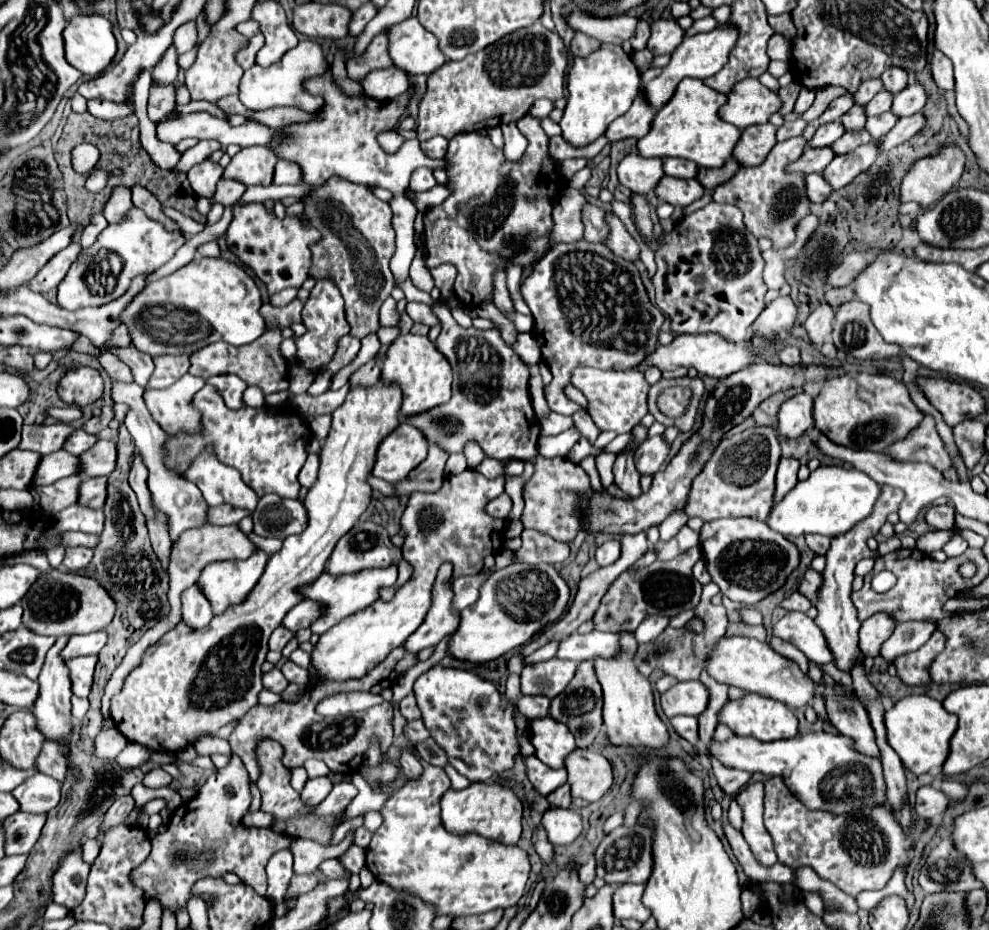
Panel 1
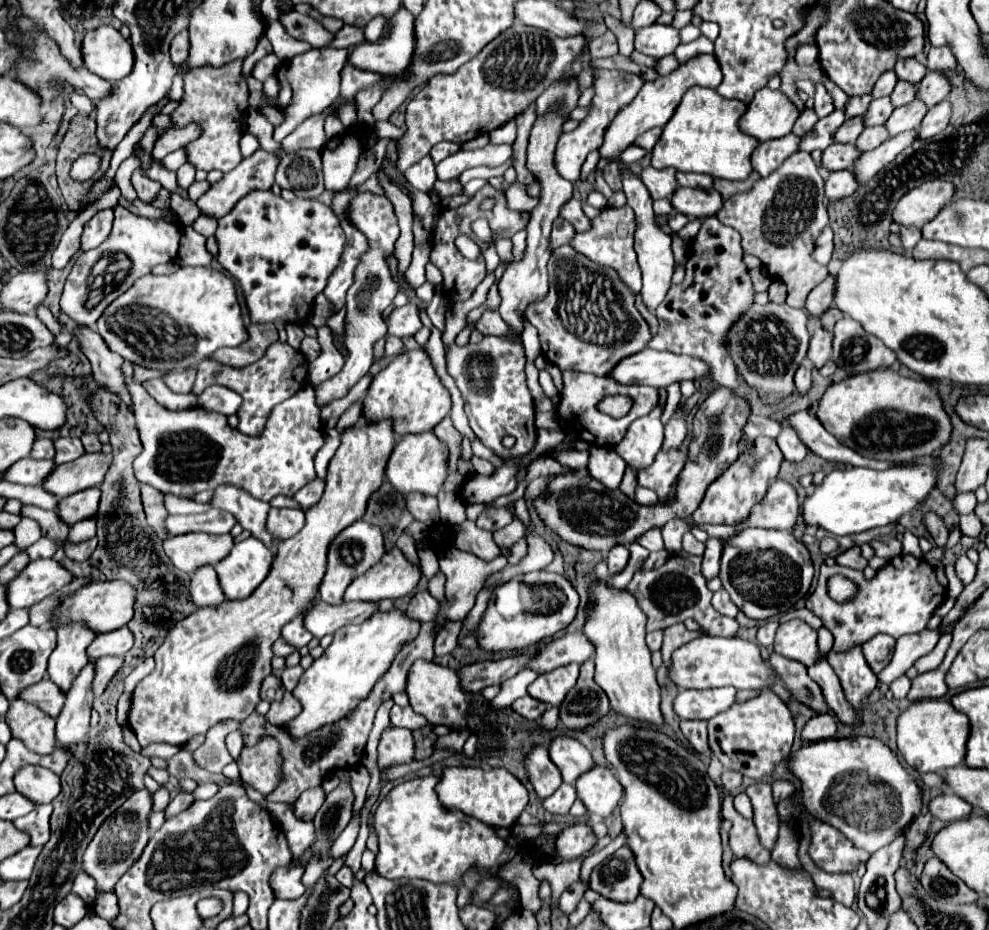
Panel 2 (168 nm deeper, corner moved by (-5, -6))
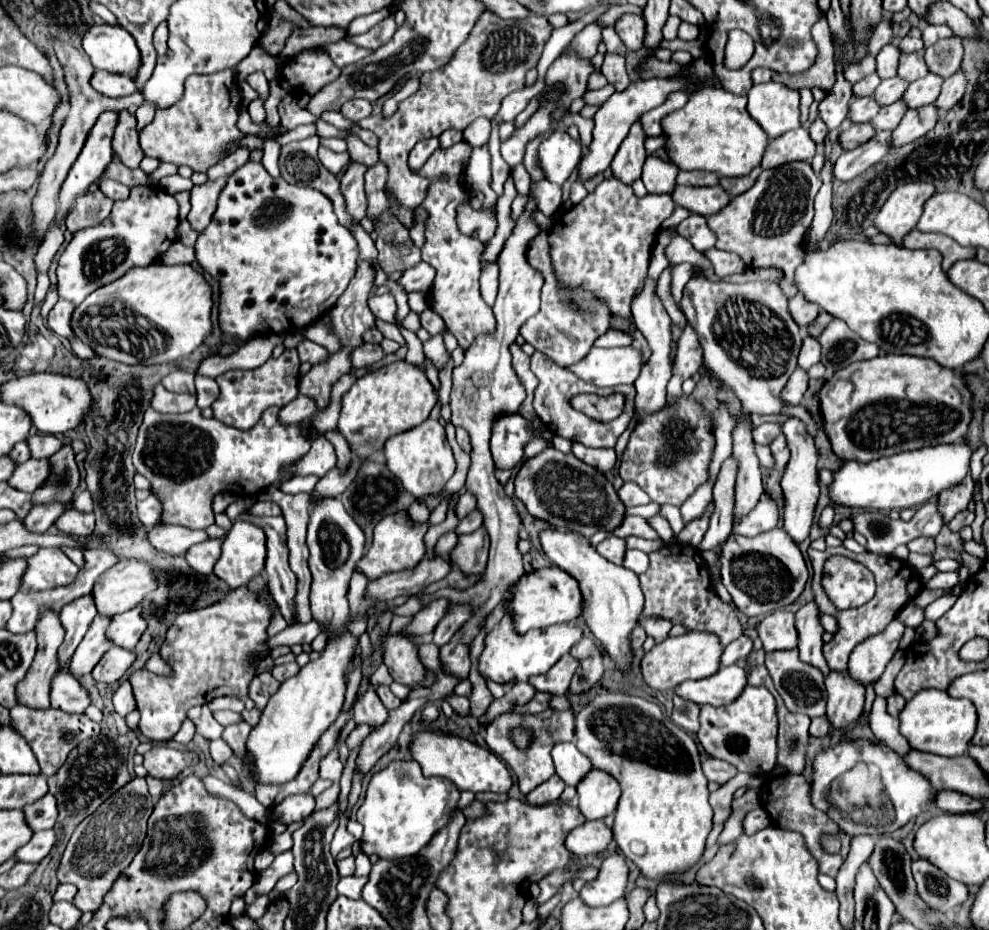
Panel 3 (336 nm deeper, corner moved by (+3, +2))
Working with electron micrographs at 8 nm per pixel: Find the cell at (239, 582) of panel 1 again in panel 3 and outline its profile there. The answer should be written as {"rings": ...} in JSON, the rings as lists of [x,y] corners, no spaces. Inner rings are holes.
{"rings":[[[236,520],[222,542],[222,554],[214,566],[214,574],[224,580],[228,588],[238,588],[242,584],[248,584],[264,570],[264,560],[264,532],[254,524]]]}

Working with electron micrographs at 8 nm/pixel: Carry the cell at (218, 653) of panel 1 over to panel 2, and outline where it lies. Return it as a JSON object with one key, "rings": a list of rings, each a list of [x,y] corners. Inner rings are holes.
{"rings":[[[390,420],[348,428],[340,434],[340,438],[342,444],[330,460],[326,490],[320,502],[306,512],[306,526],[296,536],[284,540],[278,546],[270,576],[266,576],[262,588],[258,588],[258,592],[254,592],[254,596],[248,596],[246,600],[224,600],[218,606],[198,608],[192,616],[186,616],[168,632],[164,644],[154,654],[156,670],[150,676],[146,676],[132,694],[132,710],[128,716],[128,724],[134,730],[142,748],[154,742],[184,746],[192,736],[206,734],[216,722],[224,718],[246,720],[254,712],[256,704],[260,702],[260,684],[272,672],[270,660],[274,656],[274,640],[280,638],[282,626],[292,616],[298,616],[298,612],[306,612],[310,600],[316,598],[318,584],[322,582],[322,576],[326,572],[326,546],[338,532],[342,532],[342,528],[350,526],[352,522],[364,516],[366,498],[370,498],[370,494],[380,488],[384,480],[386,462],[396,444]]]}

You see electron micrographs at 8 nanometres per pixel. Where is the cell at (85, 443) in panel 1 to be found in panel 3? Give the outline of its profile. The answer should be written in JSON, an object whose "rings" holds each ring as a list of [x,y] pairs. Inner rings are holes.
{"rings":[[[34,434],[28,438],[28,446],[30,446],[32,458],[50,458],[54,452],[62,448],[62,442],[50,434]]]}

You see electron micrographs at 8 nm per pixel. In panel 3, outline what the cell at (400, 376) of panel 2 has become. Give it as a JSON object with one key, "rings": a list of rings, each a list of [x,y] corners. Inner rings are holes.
{"rings":[[[396,360],[384,368],[372,370],[366,376],[358,378],[350,392],[344,394],[338,430],[348,440],[352,452],[358,458],[366,460],[374,450],[382,450],[384,442],[390,436],[406,432],[408,428],[414,428],[424,422],[436,402],[438,396],[424,370],[420,366],[408,364],[406,360]]]}

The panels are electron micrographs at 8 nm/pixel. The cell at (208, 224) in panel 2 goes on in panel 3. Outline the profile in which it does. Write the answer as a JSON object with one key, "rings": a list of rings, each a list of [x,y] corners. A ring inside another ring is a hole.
{"rings":[[[182,220],[180,226],[178,226],[178,240],[180,240],[182,244],[186,244],[186,246],[194,246],[196,238],[198,238],[198,232],[190,226],[188,220]]]}

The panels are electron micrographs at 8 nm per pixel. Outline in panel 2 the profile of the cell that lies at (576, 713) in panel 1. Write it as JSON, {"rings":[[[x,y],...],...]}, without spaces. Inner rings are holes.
{"rings":[[[594,660],[580,666],[580,678],[560,706],[560,720],[566,728],[586,728],[610,710],[606,692],[594,682]]]}

